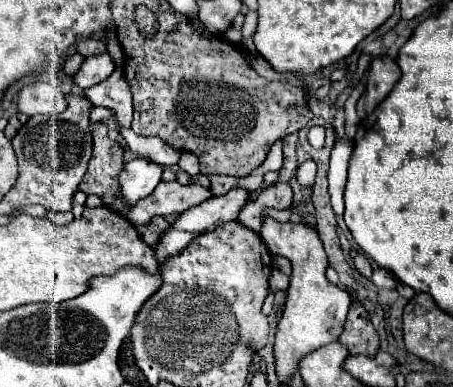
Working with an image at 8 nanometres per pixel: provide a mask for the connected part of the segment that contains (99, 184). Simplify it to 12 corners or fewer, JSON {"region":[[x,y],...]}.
{"region":[[93,122],[93,156],[79,190],[127,216],[119,200],[125,150]]}

